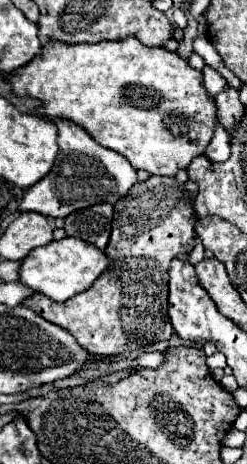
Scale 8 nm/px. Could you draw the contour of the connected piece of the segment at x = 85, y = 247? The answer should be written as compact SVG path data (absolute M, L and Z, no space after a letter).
M65 236L63 240L53 240L29 254L29 258L21 264L21 282L29 286L35 292L41 292L49 296L55 302L69 300L75 294L85 292L91 288L91 284L109 268L111 260L107 254L99 248L95 248L89 242L83 242L81 238Z

